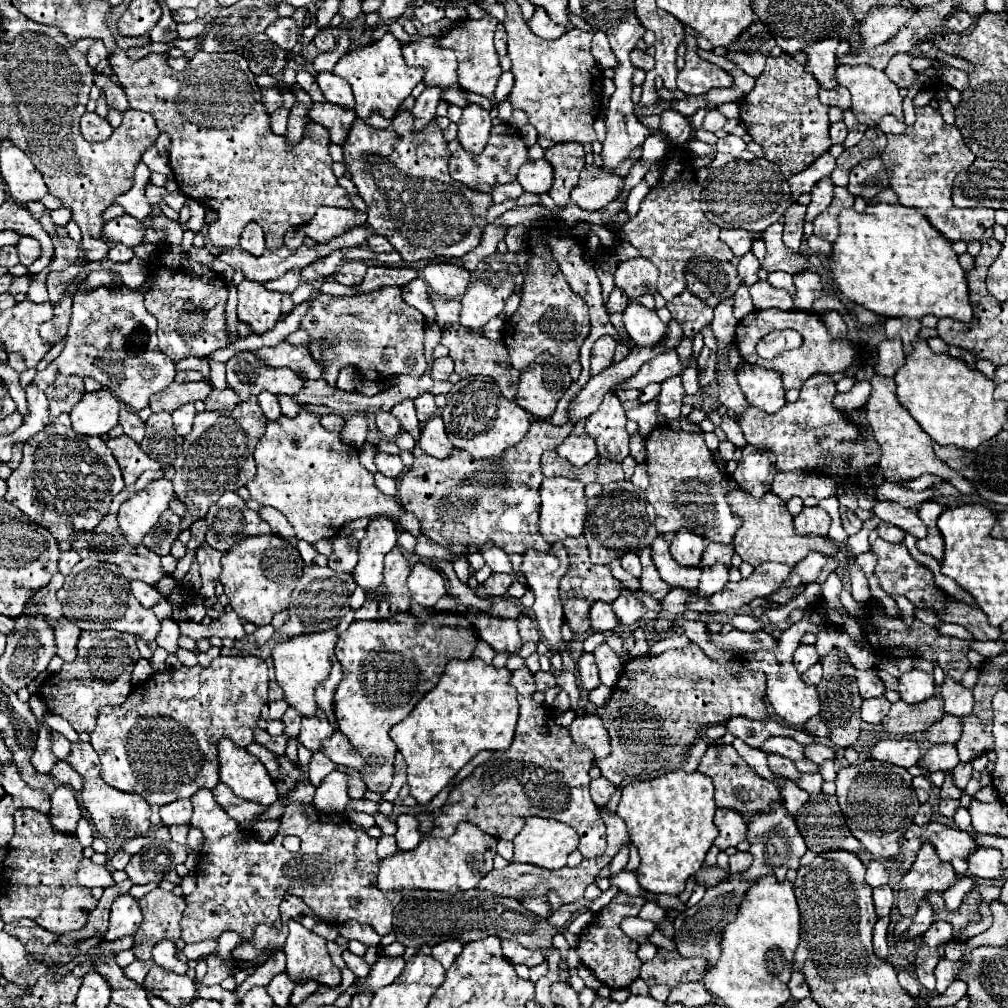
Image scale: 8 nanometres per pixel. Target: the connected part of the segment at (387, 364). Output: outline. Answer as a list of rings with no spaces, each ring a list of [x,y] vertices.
[[[397,286],[379,288],[353,298],[319,294],[313,298],[299,328],[311,336],[307,350],[317,362],[323,362],[323,380],[329,386],[335,386],[337,376],[345,366],[357,368],[363,380],[373,382],[399,374],[421,376],[427,368],[423,356],[425,318],[417,308],[405,304],[401,298],[401,288]]]

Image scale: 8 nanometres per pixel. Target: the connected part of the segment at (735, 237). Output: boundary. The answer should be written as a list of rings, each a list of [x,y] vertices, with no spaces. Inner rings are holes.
[[[721,230],[721,240],[733,250],[735,256],[745,256],[751,250],[751,240],[747,230]]]

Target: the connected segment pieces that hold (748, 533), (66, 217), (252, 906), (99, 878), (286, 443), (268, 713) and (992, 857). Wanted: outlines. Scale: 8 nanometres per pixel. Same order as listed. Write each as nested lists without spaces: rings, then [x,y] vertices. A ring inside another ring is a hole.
[[[733,490],[727,494],[727,502],[731,504],[735,516],[739,516],[743,520],[741,528],[735,534],[733,548],[743,558],[743,562],[751,564],[753,568],[757,568],[763,562],[783,562],[783,564],[795,566],[799,560],[803,560],[803,556],[807,556],[813,550],[817,550],[825,556],[835,556],[839,552],[835,542],[829,538],[799,536],[793,528],[793,516],[789,514],[785,502],[779,500],[779,496],[775,496],[771,492],[767,492],[763,498],[755,500],[751,494],[747,494],[743,490]]]
[[[65,206],[57,208],[57,210],[51,212],[51,218],[53,218],[53,222],[55,222],[57,226],[67,226],[69,220],[71,220],[71,208],[65,208]]]
[[[199,790],[191,796],[193,802],[193,818],[191,826],[203,832],[203,848],[197,860],[197,888],[185,896],[187,908],[183,912],[181,924],[181,940],[185,944],[199,940],[219,940],[223,932],[235,932],[243,942],[249,942],[255,934],[255,926],[269,924],[275,926],[279,920],[279,904],[285,894],[299,896],[311,910],[317,920],[329,924],[343,924],[347,920],[355,920],[361,924],[373,926],[379,936],[391,932],[393,908],[401,902],[399,892],[381,892],[375,888],[377,872],[379,872],[379,856],[377,856],[377,840],[367,836],[365,830],[355,830],[347,822],[333,822],[331,814],[313,810],[305,812],[301,802],[291,802],[289,812],[281,818],[281,828],[271,842],[259,842],[253,832],[241,830],[231,816],[215,802],[211,790]],[[287,834],[295,834],[301,838],[301,848],[297,854],[291,854],[283,848],[283,838]]]
[[[83,858],[81,864],[79,864],[79,872],[77,872],[77,882],[81,886],[87,886],[87,888],[95,888],[95,886],[101,886],[101,888],[107,888],[107,886],[113,886],[113,878],[109,874],[109,870],[105,866],[97,866],[93,860],[89,858]]]
[[[301,410],[299,416],[287,418],[281,416],[277,422],[267,424],[265,436],[259,440],[255,448],[255,462],[257,462],[257,476],[247,482],[247,490],[253,500],[259,504],[267,504],[277,508],[293,526],[295,536],[309,544],[321,538],[333,538],[337,532],[363,516],[385,514],[385,516],[401,516],[405,510],[399,506],[397,498],[381,494],[373,484],[373,474],[365,470],[359,462],[359,454],[353,446],[341,442],[337,432],[329,432],[321,426],[319,414],[311,414]]]
[[[279,700],[279,702],[269,702],[265,708],[263,708],[263,712],[261,712],[261,718],[263,720],[281,720],[281,716],[283,716],[283,712],[287,710],[287,702],[285,700]]]
[[[979,846],[969,858],[969,872],[975,880],[981,882],[999,882],[1001,880],[1001,852],[995,848]]]

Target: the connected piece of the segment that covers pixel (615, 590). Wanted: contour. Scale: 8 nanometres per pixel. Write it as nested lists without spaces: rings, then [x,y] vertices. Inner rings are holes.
[[[583,536],[567,538],[563,542],[563,546],[569,554],[569,570],[559,582],[559,596],[561,596],[561,604],[563,604],[563,612],[565,612],[565,620],[567,620],[569,628],[577,634],[583,634],[583,632],[591,630],[591,622],[589,622],[591,604],[595,604],[595,602],[611,604],[613,600],[617,600],[621,582],[617,578],[613,578],[613,574],[609,572],[609,566],[601,566],[601,564],[591,562]]]

